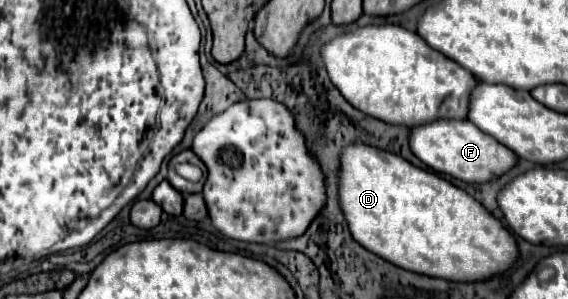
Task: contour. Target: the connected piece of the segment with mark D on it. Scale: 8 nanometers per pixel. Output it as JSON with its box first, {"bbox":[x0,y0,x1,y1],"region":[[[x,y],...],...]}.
{"bbox":[341,143,519,281],"region":[[[355,143],[341,153],[341,207],[349,223],[351,235],[371,253],[387,259],[389,263],[429,277],[441,277],[445,281],[485,281],[505,273],[517,259],[519,249],[515,237],[493,217],[479,201],[455,187],[447,179],[423,171],[399,155],[371,149]]]}

